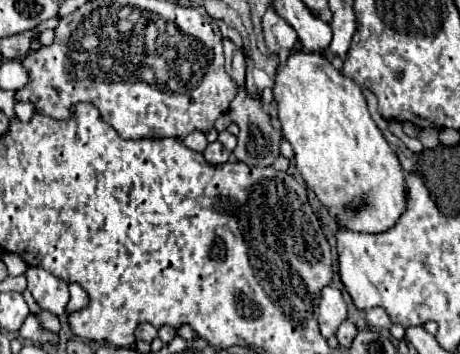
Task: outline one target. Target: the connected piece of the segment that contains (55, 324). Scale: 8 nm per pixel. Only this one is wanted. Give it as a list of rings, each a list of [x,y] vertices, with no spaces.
[[[40,311],[36,313],[36,319],[40,321],[42,329],[48,329],[50,333],[58,333],[60,331],[60,321],[56,315],[52,315],[50,311]]]

